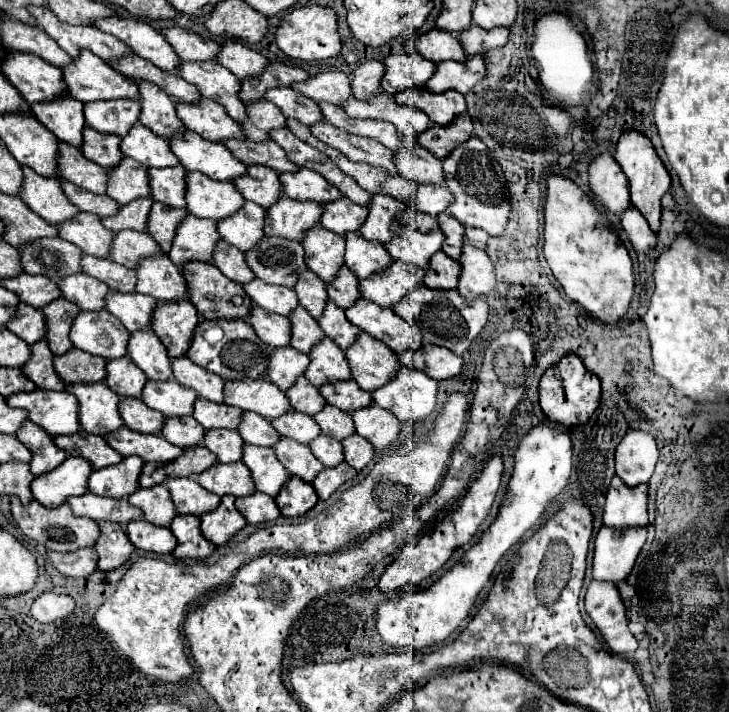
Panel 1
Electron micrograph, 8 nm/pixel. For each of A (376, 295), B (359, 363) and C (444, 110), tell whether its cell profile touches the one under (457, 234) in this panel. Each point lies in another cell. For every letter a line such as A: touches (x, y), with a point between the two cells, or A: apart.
A: apart
B: apart
C: apart

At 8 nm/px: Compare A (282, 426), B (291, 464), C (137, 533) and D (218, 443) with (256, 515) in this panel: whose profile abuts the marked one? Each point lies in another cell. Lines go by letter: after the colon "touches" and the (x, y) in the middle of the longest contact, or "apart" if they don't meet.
A: apart
B: apart
C: apart
D: apart

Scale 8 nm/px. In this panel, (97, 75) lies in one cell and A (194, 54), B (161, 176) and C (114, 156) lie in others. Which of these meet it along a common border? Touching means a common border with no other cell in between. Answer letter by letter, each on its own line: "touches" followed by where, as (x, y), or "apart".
A: apart
B: apart
C: apart

